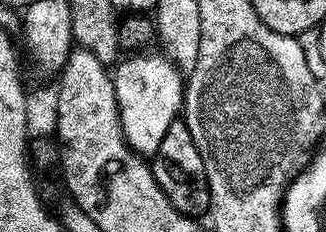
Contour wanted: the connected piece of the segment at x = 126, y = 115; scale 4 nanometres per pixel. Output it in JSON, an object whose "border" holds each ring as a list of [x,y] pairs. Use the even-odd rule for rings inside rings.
{"border":[[[134,52],[113,67],[112,77],[120,124],[128,144],[143,156],[152,156],[172,124],[184,110],[184,74],[165,53]]]}

